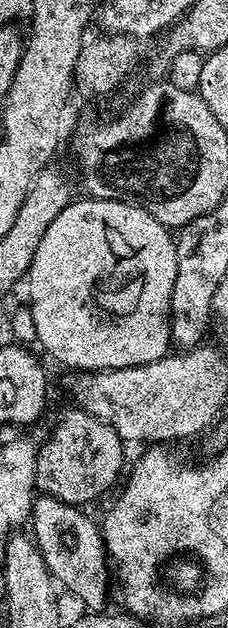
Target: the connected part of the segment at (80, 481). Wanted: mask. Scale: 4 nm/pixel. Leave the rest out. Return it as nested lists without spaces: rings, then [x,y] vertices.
[[[81,409],[73,410],[57,421],[52,439],[39,444],[36,452],[36,490],[63,503],[85,505],[106,494],[112,486],[117,486],[125,470],[126,443],[106,421]]]

